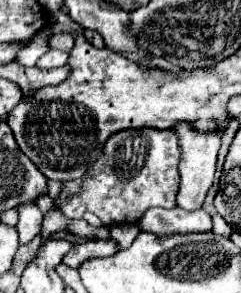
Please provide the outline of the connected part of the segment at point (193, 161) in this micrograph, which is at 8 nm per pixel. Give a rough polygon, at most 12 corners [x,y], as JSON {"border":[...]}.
{"border":[[176,123],[178,207],[202,207],[216,173],[220,131]]}

